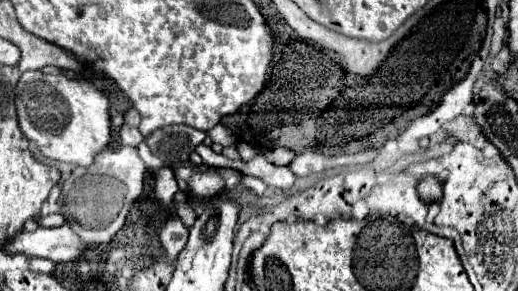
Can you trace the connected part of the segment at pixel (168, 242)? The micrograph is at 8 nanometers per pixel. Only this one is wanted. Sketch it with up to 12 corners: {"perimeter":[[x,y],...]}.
{"perimeter":[[179,216],[169,218],[159,242],[169,258],[187,244],[189,228]]}

